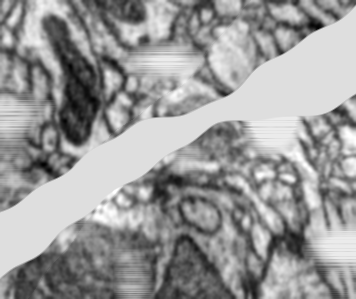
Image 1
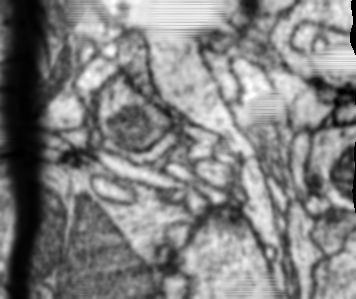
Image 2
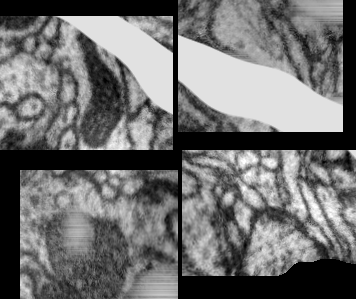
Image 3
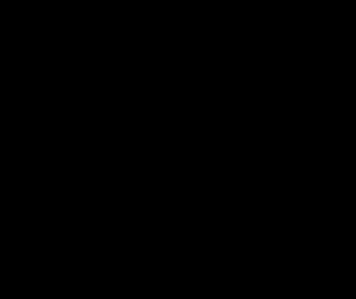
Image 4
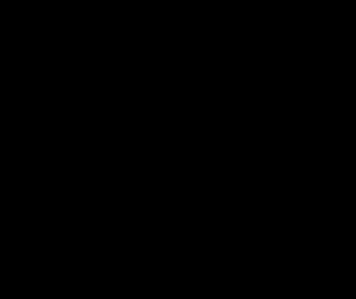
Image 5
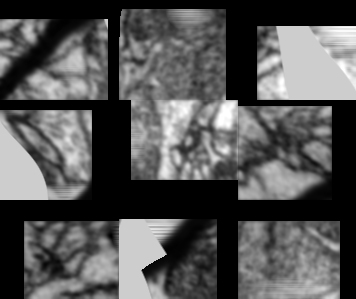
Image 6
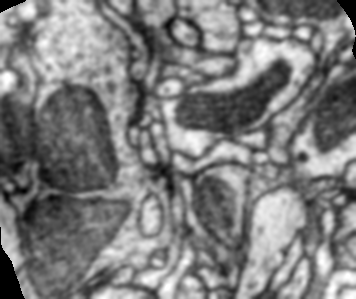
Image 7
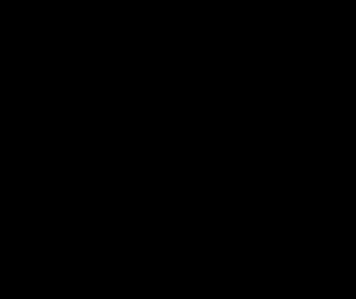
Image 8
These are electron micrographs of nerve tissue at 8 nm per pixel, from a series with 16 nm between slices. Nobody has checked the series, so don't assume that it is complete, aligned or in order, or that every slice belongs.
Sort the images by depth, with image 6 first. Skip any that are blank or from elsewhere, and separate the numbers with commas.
6, 2, 7, 1, 3

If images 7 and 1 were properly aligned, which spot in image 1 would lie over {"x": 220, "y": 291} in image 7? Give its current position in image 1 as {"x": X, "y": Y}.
{"x": 281, "y": 169}

